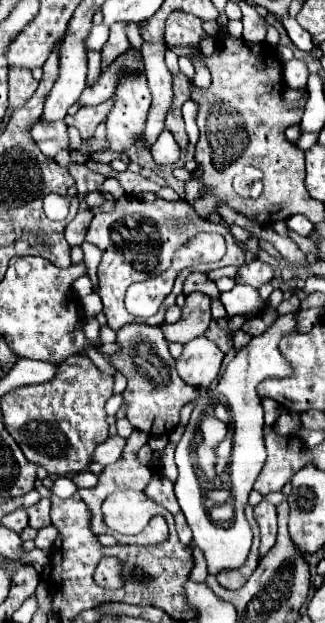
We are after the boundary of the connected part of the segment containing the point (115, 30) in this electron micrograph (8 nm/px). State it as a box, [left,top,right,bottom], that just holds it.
[102,23,130,67]

